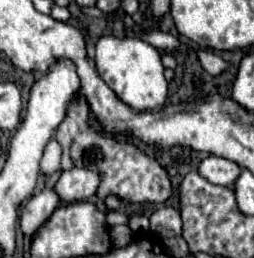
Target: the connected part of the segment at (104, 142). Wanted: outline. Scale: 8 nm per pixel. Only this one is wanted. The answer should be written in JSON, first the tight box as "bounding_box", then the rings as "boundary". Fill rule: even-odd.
{"bounding_box":[64,100,172,204],"boundary":[[[76,100],[70,104],[68,114],[64,118],[64,126],[72,134],[72,150],[70,158],[74,160],[74,166],[88,168],[104,174],[104,182],[100,184],[98,198],[106,198],[108,194],[116,194],[118,198],[130,202],[130,204],[162,204],[170,198],[172,186],[166,170],[150,156],[142,154],[138,148],[134,148],[128,142],[114,140],[112,136],[104,136],[98,130],[94,130],[88,124],[88,106],[84,100]]]}

